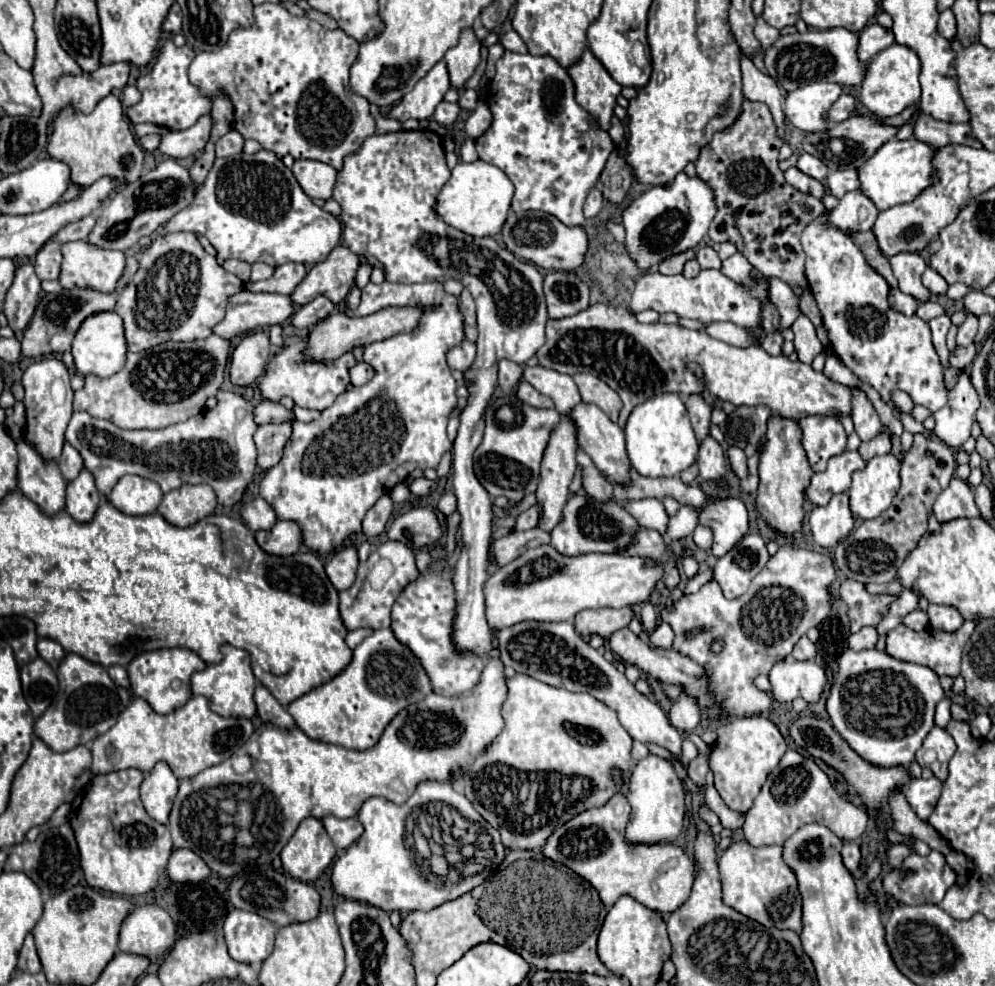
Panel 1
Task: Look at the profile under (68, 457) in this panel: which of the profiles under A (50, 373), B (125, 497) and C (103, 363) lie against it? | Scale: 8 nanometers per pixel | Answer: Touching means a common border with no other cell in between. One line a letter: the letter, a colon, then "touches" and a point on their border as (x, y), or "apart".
A: touches (61, 451)
B: apart
C: apart

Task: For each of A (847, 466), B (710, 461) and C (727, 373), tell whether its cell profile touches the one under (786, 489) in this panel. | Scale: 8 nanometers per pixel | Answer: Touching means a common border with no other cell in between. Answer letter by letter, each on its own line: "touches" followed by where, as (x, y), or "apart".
A: touches (807, 486)
B: apart
C: touches (785, 417)

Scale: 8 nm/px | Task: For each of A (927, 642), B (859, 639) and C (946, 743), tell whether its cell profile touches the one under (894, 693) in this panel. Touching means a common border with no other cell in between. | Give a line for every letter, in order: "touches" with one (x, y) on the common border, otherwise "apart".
A: touches (912, 662)
B: touches (861, 650)
C: touches (926, 735)

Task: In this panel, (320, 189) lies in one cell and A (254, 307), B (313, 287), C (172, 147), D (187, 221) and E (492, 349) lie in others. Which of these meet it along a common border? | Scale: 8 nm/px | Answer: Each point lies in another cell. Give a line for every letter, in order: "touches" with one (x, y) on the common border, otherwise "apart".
A: apart
B: apart
C: apart
D: touches (299, 184)
E: touches (334, 185)

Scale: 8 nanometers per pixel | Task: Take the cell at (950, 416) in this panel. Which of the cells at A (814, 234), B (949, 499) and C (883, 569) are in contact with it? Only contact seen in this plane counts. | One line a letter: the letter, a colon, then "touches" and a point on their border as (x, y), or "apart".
A: touches (945, 402)
B: apart
C: touches (945, 443)

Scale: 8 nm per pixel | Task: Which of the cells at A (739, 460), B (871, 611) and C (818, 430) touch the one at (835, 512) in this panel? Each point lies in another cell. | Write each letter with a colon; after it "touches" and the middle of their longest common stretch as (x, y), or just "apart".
A: apart
B: apart
C: apart

